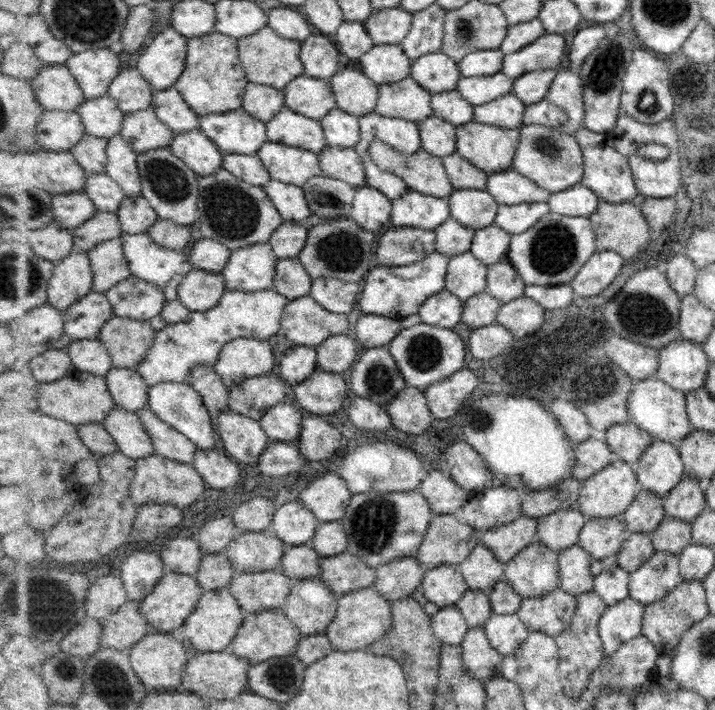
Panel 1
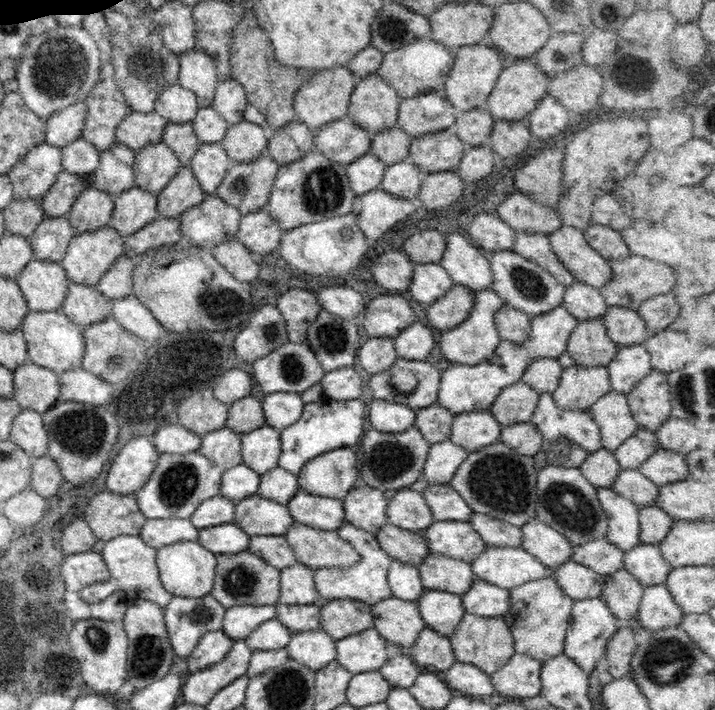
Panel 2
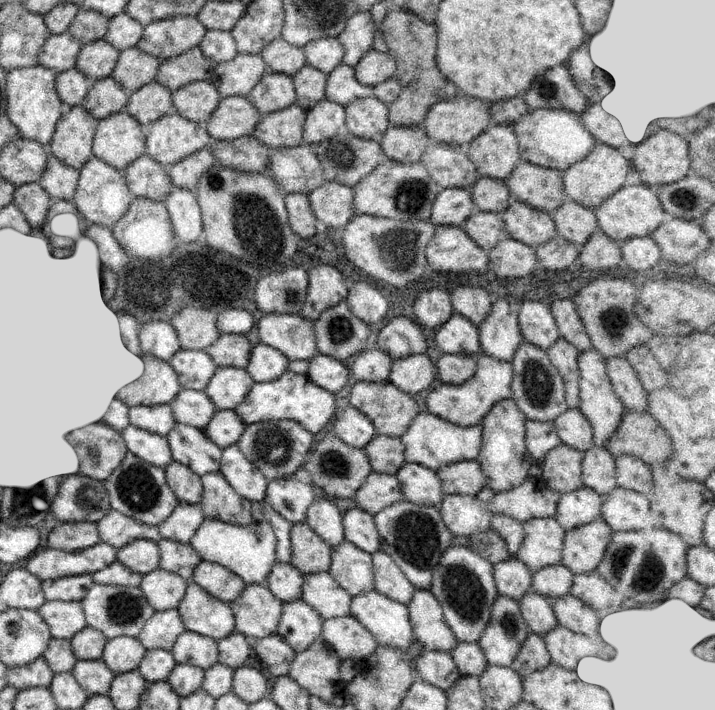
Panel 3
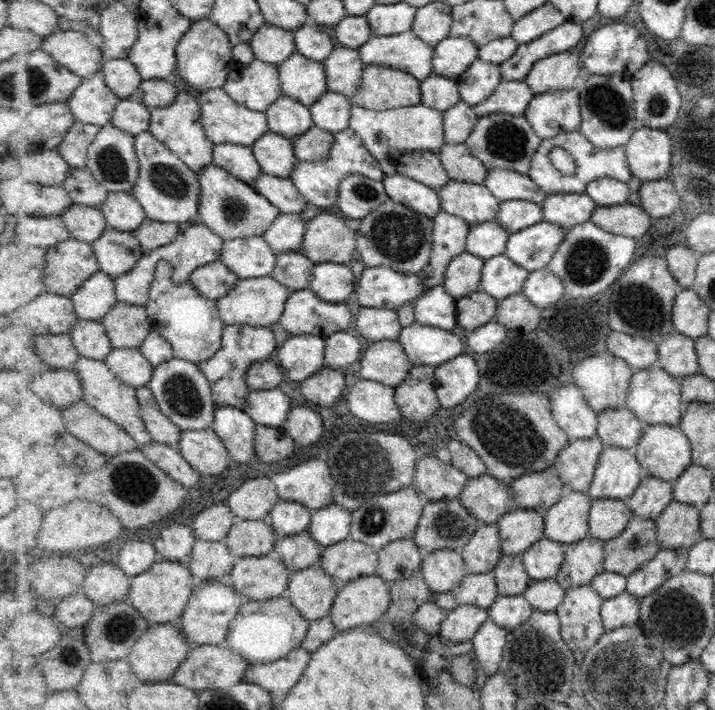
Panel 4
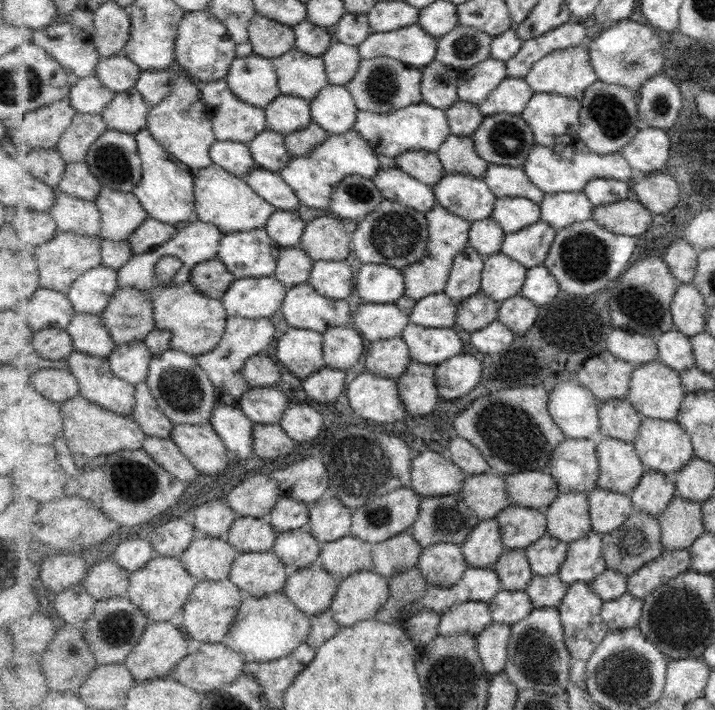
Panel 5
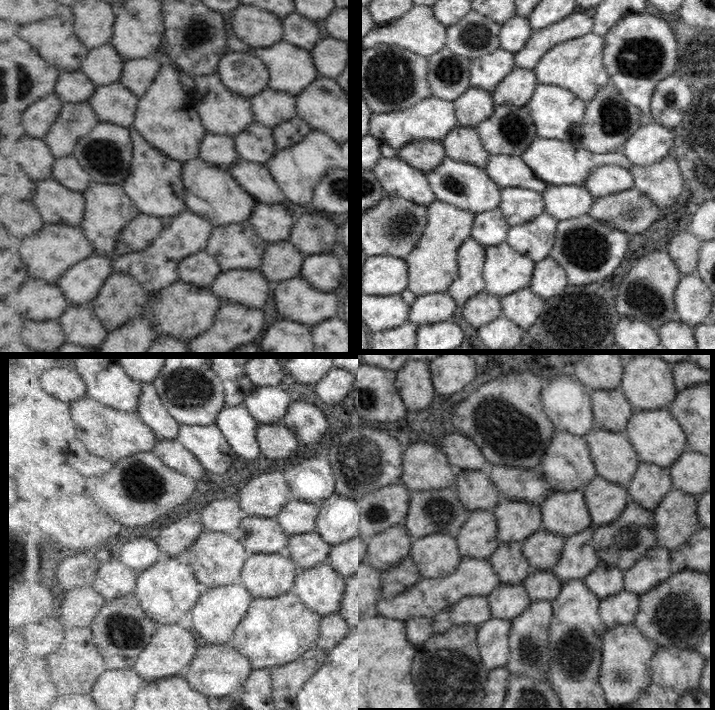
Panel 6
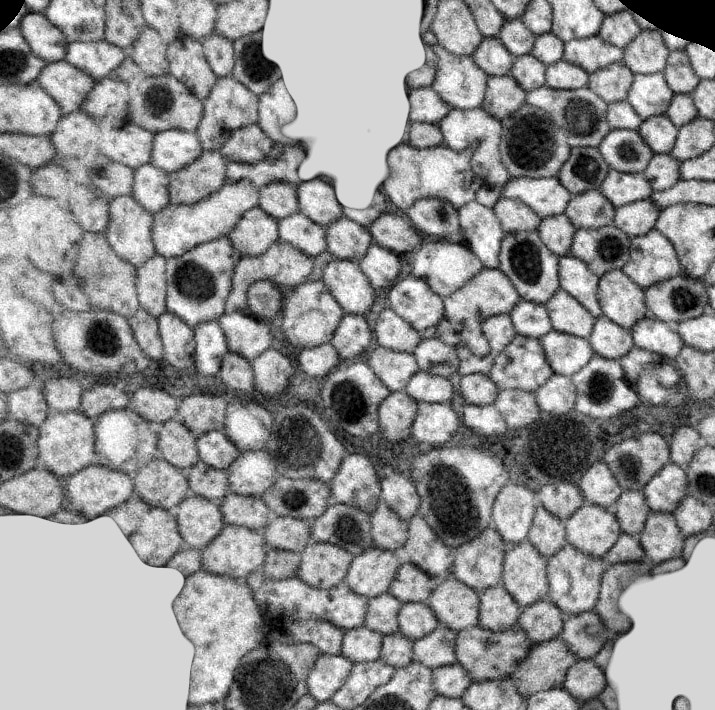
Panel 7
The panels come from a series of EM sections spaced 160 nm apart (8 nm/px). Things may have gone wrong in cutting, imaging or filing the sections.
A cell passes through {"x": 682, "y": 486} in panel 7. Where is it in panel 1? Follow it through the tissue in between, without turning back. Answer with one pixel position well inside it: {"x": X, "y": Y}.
{"x": 698, "y": 321}

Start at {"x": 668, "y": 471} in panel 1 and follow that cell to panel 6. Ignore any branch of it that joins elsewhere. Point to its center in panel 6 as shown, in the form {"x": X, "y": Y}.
{"x": 659, "y": 438}

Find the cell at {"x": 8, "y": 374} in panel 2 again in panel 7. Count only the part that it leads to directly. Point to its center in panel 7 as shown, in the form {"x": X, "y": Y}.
{"x": 662, "y": 541}

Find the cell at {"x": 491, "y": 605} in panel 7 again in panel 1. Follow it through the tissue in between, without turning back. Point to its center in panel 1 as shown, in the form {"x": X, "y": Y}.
{"x": 604, "y": 537}

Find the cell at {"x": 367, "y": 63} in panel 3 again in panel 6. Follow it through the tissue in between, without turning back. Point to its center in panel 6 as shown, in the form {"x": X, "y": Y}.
{"x": 475, "y": 611}

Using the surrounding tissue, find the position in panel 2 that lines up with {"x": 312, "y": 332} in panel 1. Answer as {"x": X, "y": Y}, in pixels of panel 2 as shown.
{"x": 405, "y": 372}

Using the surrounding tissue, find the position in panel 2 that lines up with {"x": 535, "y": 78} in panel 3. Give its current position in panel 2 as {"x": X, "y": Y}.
{"x": 371, "y": 26}

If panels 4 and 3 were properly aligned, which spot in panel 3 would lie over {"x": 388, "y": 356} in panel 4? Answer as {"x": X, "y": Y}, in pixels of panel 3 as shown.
{"x": 330, "y": 342}

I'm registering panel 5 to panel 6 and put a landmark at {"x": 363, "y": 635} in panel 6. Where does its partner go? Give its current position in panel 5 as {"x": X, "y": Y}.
{"x": 369, "y": 637}

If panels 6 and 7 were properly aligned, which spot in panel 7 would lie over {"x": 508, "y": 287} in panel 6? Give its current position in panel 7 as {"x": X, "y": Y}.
{"x": 514, "y": 381}

